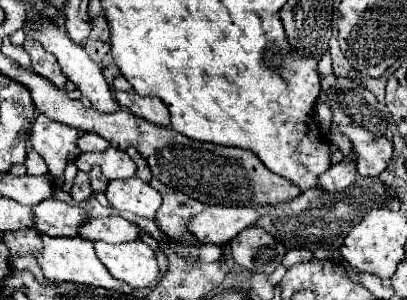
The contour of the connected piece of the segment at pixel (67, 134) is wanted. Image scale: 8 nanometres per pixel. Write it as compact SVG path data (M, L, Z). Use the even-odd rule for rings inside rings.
M39 115L31 129L31 147L45 159L49 173L59 181L65 181L65 165L79 157L81 151L77 147L77 139L83 133L85 131L77 131L75 127L53 121L47 115Z

